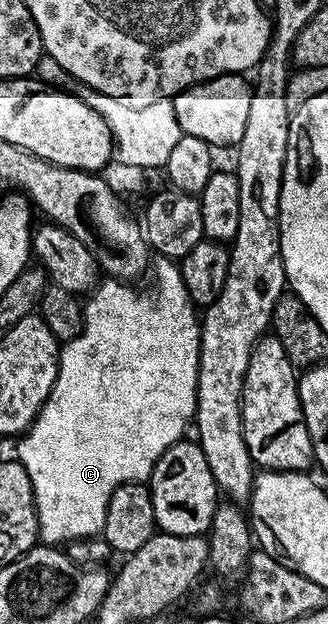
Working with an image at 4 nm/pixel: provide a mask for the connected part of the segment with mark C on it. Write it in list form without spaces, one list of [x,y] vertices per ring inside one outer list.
[[[155,259],[152,264],[152,276],[153,272],[158,281],[151,292],[137,292],[133,283],[106,278],[85,297],[81,332],[61,345],[58,377],[52,386],[50,397],[46,399],[46,404],[38,412],[38,417],[34,419],[28,431],[17,441],[19,444],[16,459],[28,470],[28,478],[32,478],[32,490],[38,511],[38,534],[47,545],[62,546],[72,540],[83,540],[85,536],[99,535],[104,526],[104,514],[108,510],[108,498],[112,498],[112,490],[116,490],[121,484],[149,481],[152,470],[164,454],[164,450],[168,450],[182,439],[184,424],[194,419],[194,407],[198,401],[198,347],[202,341],[200,316],[199,313],[194,313],[196,305],[184,286],[181,267],[175,261]]]

